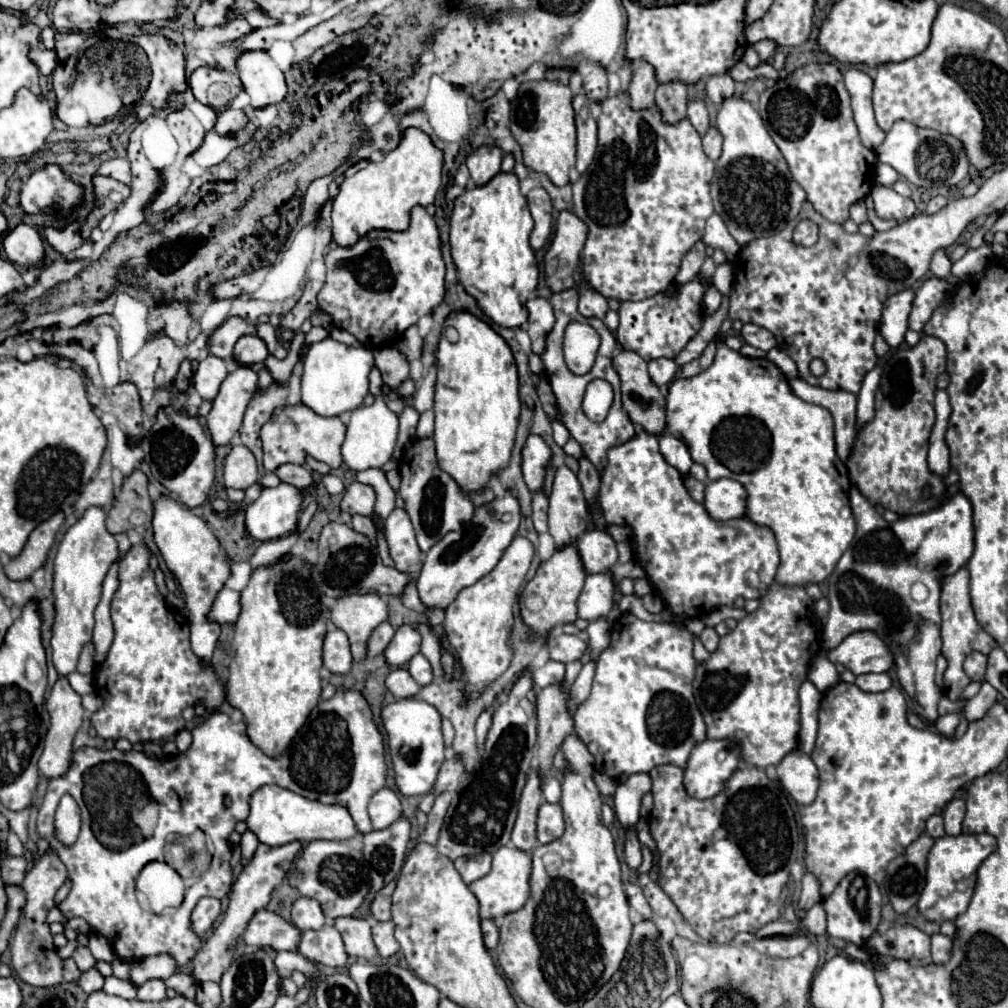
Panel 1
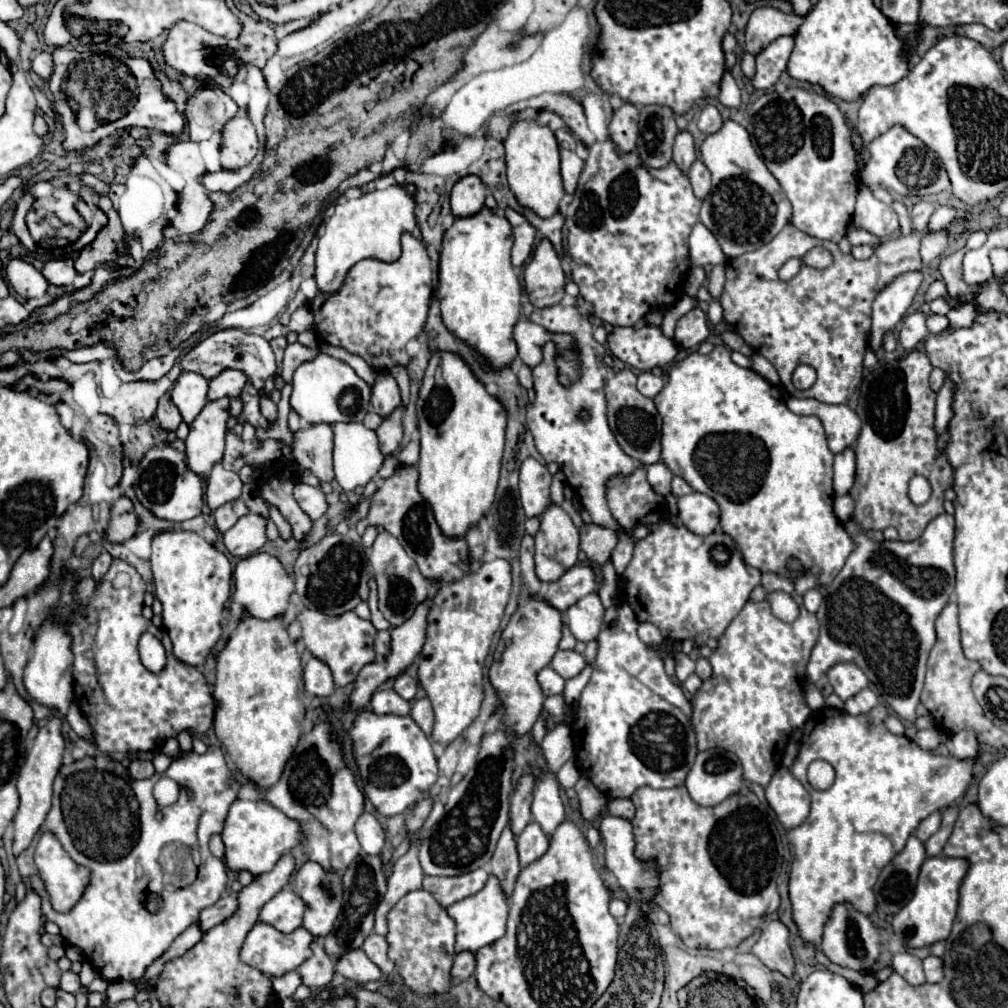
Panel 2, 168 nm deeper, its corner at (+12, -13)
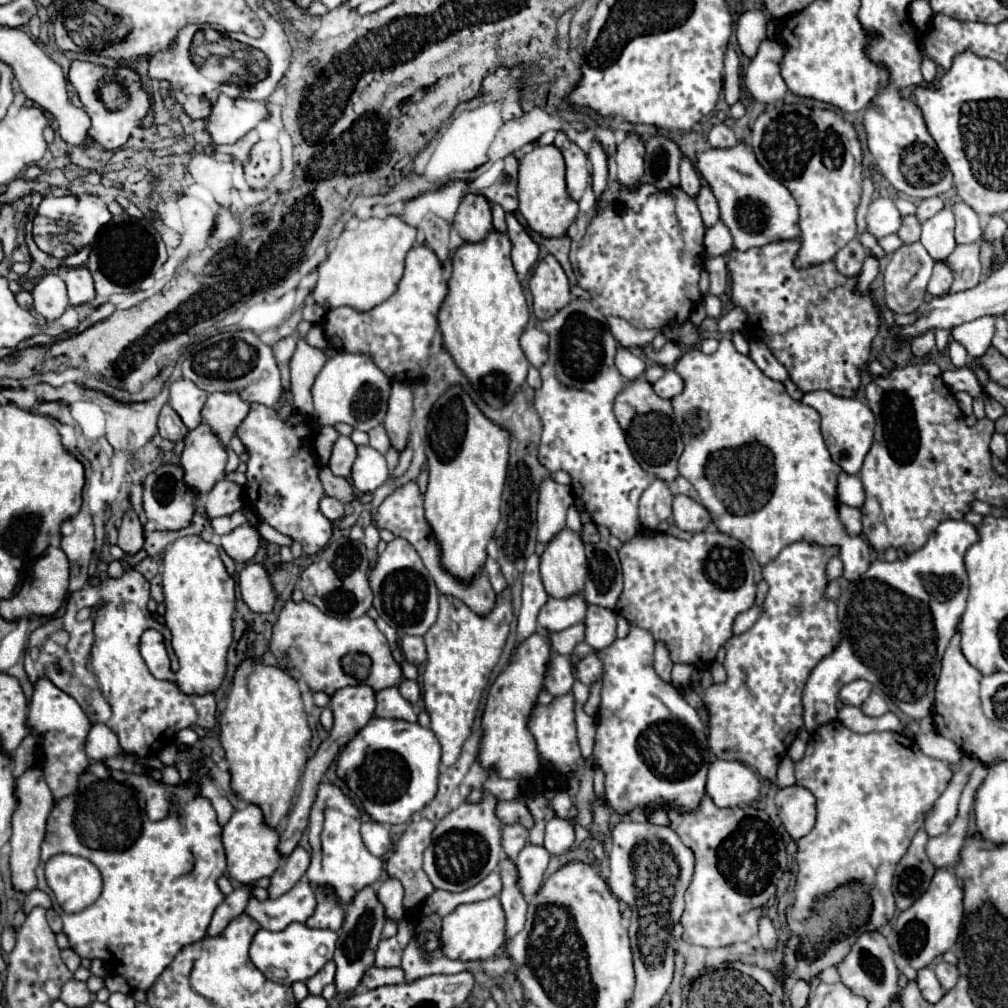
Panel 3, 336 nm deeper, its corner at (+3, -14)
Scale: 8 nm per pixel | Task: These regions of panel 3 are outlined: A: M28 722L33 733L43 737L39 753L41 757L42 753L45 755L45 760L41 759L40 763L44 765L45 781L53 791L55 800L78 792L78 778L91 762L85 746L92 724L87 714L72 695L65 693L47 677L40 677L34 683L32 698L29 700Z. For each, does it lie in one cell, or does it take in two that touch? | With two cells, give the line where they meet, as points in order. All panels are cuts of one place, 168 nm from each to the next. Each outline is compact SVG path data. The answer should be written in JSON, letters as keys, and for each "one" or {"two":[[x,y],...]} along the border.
{"A":"one"}

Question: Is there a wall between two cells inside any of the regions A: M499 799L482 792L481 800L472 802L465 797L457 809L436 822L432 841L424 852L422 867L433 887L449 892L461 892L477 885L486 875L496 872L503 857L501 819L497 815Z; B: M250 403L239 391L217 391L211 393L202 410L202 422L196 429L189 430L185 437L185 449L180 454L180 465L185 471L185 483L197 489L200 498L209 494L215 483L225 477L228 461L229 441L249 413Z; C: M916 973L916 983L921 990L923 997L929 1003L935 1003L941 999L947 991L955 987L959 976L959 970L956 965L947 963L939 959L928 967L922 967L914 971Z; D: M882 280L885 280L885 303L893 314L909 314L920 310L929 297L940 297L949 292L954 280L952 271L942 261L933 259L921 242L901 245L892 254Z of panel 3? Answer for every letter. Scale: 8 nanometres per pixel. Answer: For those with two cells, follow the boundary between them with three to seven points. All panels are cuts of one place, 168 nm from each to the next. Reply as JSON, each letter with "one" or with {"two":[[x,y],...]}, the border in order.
{"A":"one","B":{"two":[[202,420],[208,424],[227,446]]},"C":{"two":[[932,965],[931,967],[936,979],[945,992]]},"D":{"two":[[936,261],[927,283],[927,295]]}}

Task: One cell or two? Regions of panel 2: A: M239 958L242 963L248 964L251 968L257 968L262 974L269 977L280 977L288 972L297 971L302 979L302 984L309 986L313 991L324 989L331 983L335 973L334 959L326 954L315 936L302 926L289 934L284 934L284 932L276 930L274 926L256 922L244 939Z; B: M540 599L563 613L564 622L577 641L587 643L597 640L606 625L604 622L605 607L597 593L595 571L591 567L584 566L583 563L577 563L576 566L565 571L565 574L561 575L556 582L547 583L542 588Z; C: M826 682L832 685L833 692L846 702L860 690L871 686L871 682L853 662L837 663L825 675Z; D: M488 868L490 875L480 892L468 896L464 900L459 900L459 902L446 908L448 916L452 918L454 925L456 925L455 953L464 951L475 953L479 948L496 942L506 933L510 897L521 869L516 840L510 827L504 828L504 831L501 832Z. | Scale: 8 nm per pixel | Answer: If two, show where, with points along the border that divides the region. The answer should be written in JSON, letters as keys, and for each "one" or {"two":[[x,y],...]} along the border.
{"A":{"two":[[315,941],[310,945],[312,955],[297,970]]},"B":{"two":[[596,591],[594,590],[580,597],[563,613]]},"C":"one","D":{"two":[[490,875],[493,875],[498,880],[503,893],[509,899]]}}

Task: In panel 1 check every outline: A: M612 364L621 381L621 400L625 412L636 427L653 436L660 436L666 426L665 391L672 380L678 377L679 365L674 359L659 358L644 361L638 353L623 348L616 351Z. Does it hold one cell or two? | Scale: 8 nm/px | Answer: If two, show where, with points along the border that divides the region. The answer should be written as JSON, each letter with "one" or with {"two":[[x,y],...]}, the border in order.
{"A":{"two":[[647,362],[647,373],[659,387],[664,389]]}}

